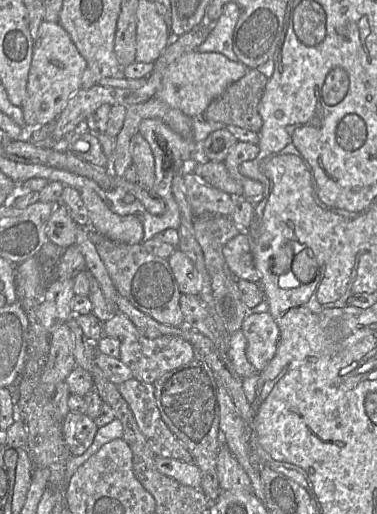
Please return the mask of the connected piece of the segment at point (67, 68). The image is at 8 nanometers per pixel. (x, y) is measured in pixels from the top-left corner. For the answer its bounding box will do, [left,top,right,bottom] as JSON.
[22,21,87,129]

